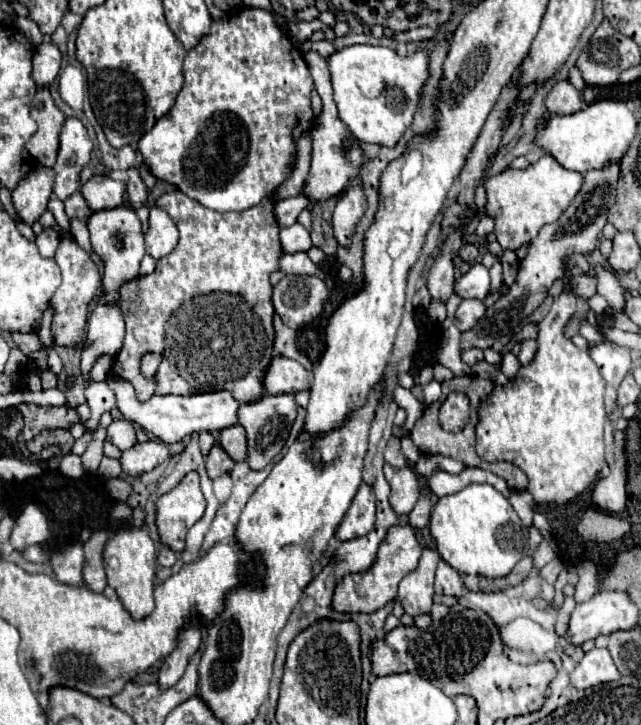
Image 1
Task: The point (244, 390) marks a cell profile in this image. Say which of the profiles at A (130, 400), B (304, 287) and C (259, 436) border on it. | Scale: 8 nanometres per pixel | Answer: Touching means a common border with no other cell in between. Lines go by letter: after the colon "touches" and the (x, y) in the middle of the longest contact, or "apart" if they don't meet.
A: touches (173, 394)
B: touches (271, 300)
C: touches (254, 400)

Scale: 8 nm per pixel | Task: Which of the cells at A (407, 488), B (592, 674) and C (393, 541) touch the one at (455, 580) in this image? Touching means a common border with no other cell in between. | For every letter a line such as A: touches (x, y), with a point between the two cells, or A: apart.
A: apart
B: apart
C: apart

